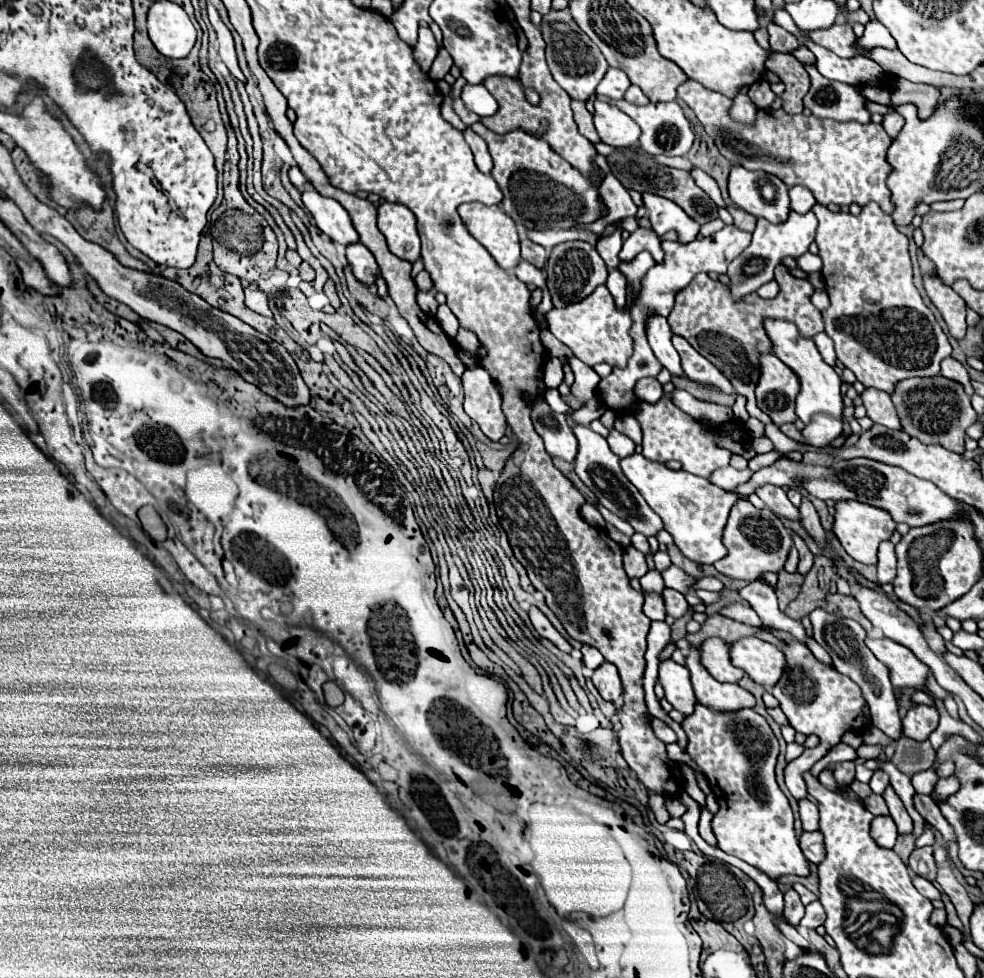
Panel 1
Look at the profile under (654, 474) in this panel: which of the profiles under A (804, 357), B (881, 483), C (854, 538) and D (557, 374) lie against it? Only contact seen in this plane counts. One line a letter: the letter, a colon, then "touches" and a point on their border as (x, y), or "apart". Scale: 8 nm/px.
A: apart
B: touches (739, 493)
C: apart
D: apart

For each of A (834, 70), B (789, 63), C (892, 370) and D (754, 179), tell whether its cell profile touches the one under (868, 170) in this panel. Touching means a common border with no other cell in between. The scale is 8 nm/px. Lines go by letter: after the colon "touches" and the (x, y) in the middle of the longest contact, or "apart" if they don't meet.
A: apart
B: touches (789, 113)
C: touches (879, 206)
D: touches (763, 170)

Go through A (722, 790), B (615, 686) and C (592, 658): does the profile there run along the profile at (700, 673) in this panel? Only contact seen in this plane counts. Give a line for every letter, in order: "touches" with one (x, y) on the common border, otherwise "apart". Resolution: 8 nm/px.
A: touches (723, 710)
B: apart
C: apart

